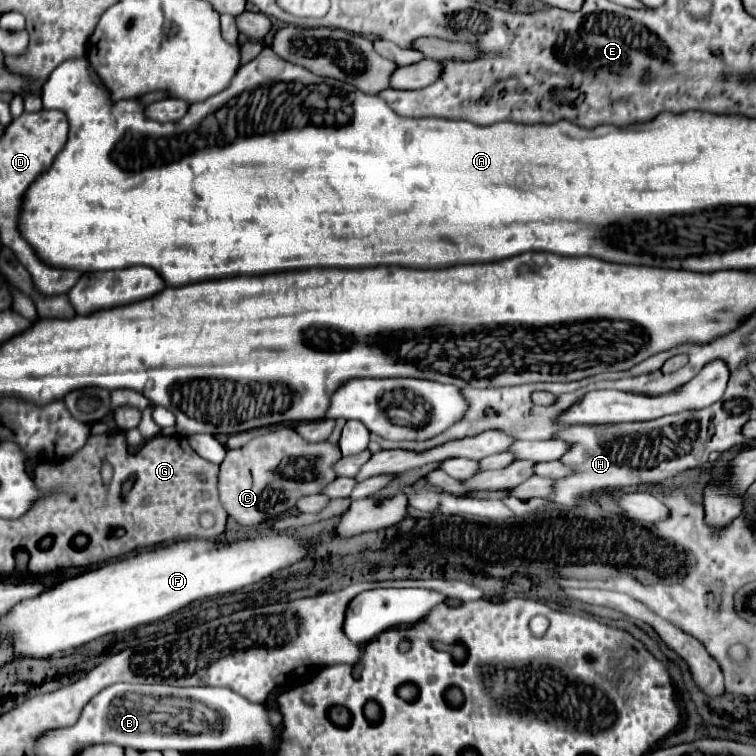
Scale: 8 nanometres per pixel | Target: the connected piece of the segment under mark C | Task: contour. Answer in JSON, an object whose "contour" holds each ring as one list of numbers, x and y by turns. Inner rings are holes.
{"contour":[[279,429,269,435,251,439,241,449,227,451,219,471,219,499,225,511,243,527,259,525,265,519,289,511,305,495,319,493,337,475,331,469,341,459,339,447,323,443,307,443,293,429],[285,459,285,471,281,463]]}

